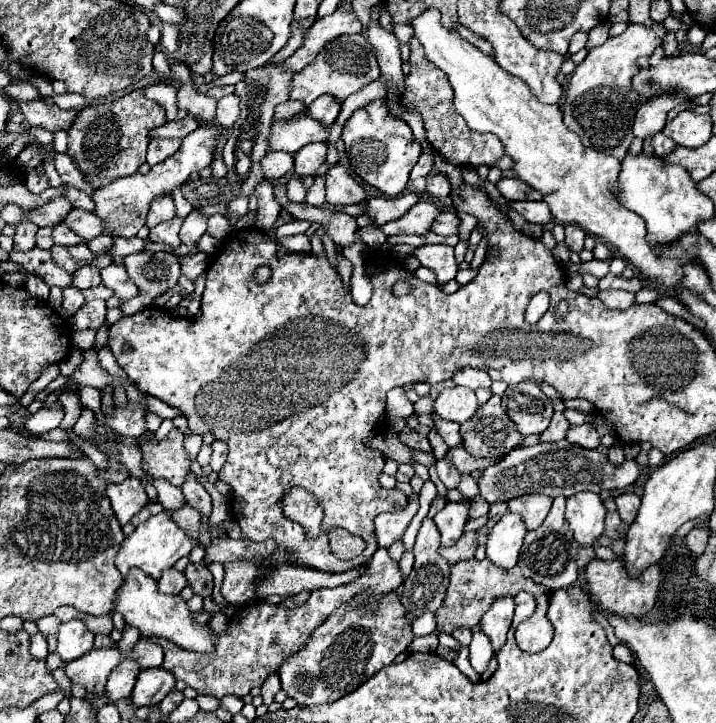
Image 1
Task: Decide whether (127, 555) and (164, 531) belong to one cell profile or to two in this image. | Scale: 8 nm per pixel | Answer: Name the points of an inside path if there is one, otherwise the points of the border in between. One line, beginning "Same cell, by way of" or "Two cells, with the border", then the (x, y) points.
Same cell, by way of (145, 544)

